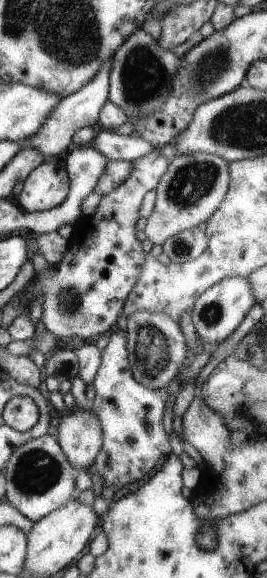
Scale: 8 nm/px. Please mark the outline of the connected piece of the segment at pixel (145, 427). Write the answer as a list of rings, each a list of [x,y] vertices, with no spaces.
[[[116,327],[108,335],[109,343],[101,352],[101,366],[92,382],[96,396],[91,402],[91,408],[97,414],[101,428],[103,428],[103,446],[88,472],[90,476],[95,473],[101,476],[104,480],[104,487],[115,486],[115,489],[119,491],[123,486],[140,480],[152,472],[159,460],[171,454],[172,446],[169,435],[163,428],[167,400],[179,394],[187,382],[191,382],[195,376],[198,376],[203,367],[213,358],[219,344],[203,342],[203,338],[197,335],[197,340],[201,342],[201,352],[193,352],[189,348],[185,362],[179,366],[179,372],[169,382],[169,386],[163,390],[153,390],[153,388],[145,388],[143,384],[139,384],[129,370],[128,338],[125,337],[125,332]]]

